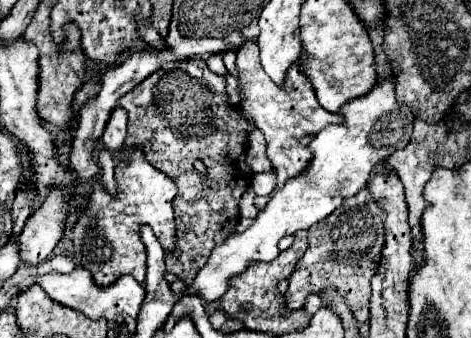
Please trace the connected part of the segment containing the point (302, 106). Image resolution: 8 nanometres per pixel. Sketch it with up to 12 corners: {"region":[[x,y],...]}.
{"region":[[254,40],[236,54],[240,108],[266,138],[276,186],[310,162],[308,142],[342,118],[298,64],[282,86]]}

